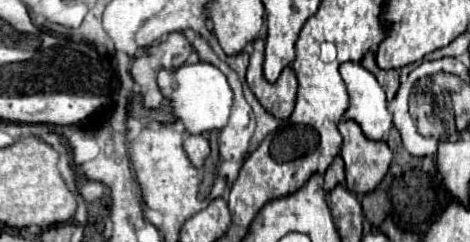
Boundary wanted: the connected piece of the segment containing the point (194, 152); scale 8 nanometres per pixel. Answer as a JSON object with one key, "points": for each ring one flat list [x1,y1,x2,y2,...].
{"points":[[201,134,199,136,187,136,183,146,185,146,185,152,187,152,191,164,195,168,201,168,207,154,209,154,209,140,205,136,201,136]]}

